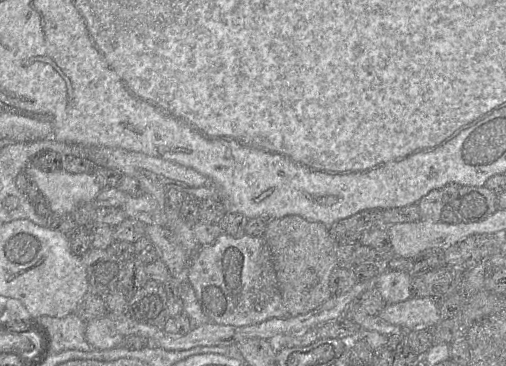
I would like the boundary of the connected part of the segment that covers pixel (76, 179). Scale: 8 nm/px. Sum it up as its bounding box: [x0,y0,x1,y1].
[25,164,101,214]

